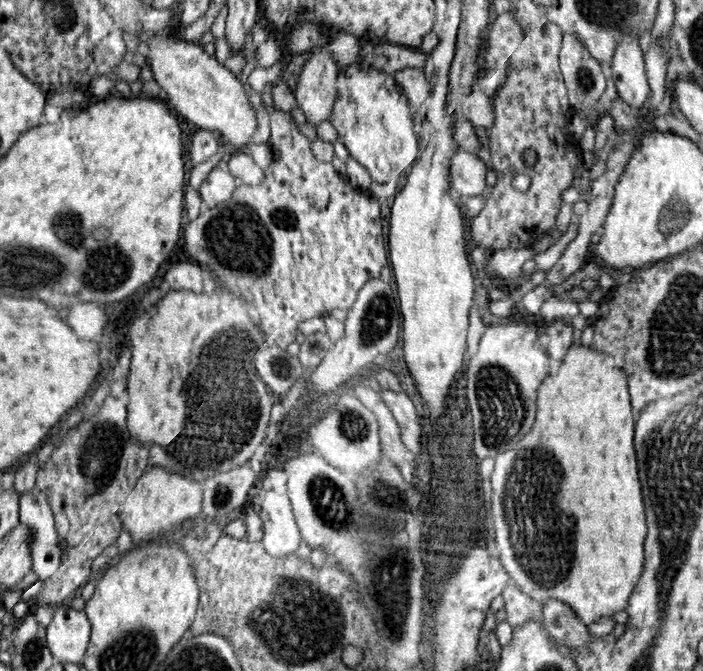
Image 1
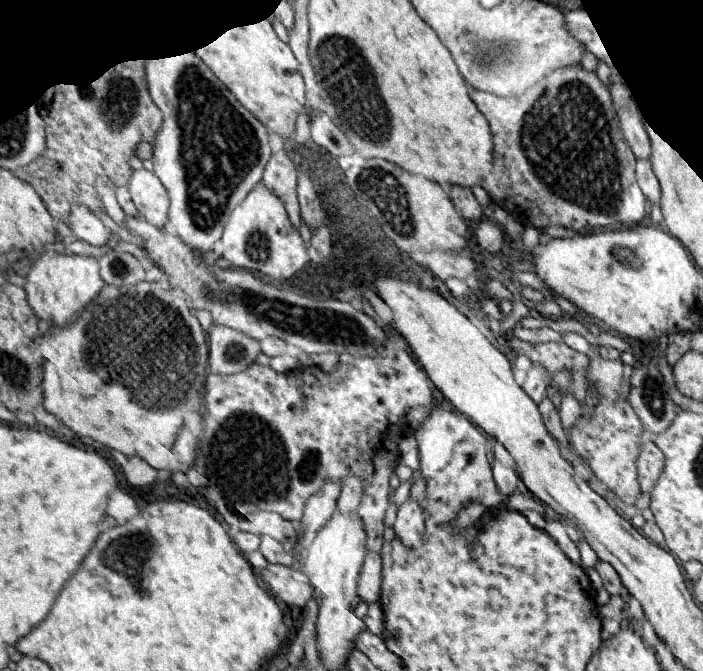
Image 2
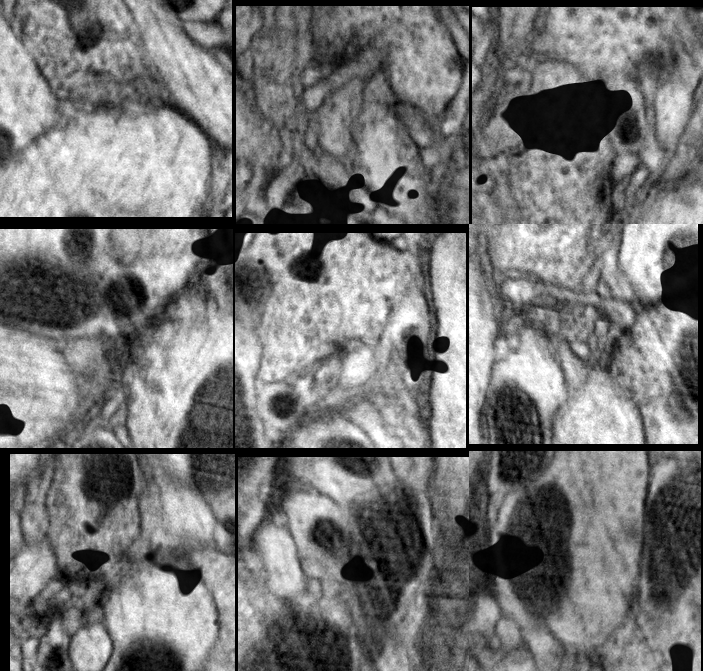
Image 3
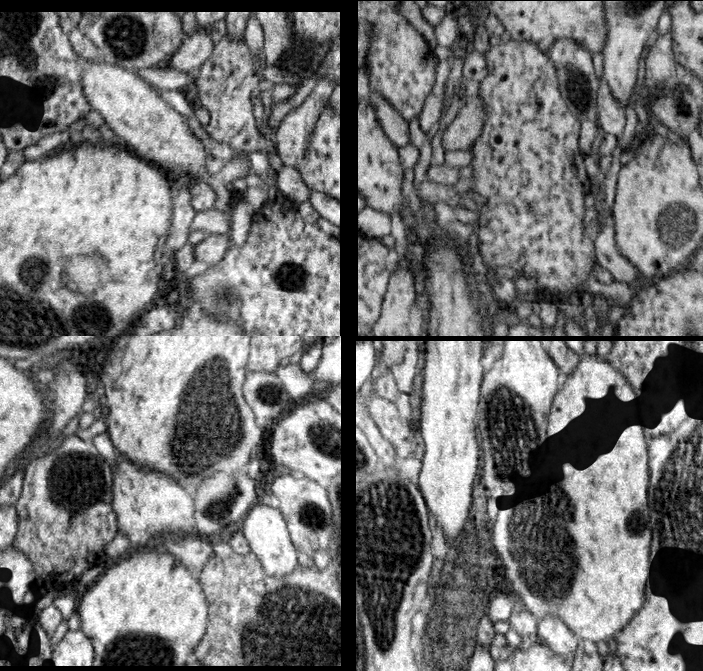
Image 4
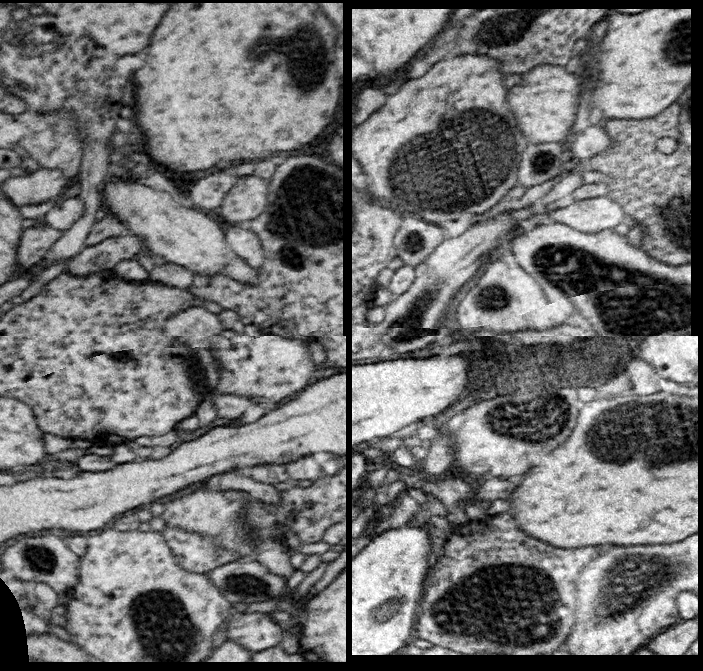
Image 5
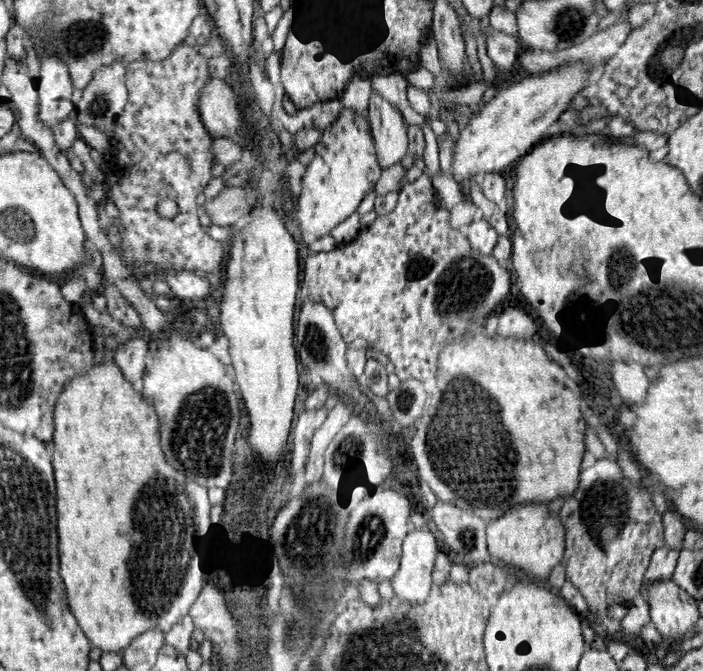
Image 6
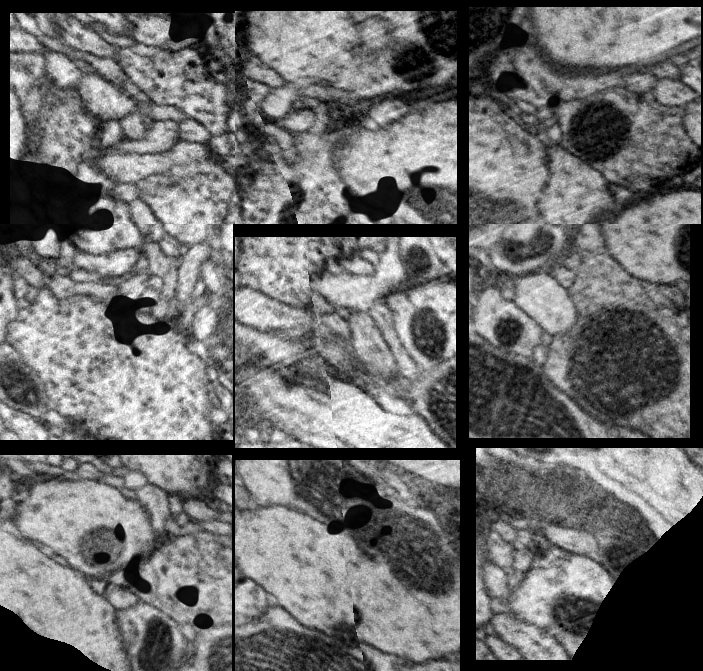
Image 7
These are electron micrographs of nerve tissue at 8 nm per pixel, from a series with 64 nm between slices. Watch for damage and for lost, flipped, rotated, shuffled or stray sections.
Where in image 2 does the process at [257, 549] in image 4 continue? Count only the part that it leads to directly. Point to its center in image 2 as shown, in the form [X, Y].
[151, 199]

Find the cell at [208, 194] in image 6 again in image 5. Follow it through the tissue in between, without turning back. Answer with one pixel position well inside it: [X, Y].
[267, 493]

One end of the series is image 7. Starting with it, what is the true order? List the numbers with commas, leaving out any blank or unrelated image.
7, 4, 3, 6, 1, 5, 2

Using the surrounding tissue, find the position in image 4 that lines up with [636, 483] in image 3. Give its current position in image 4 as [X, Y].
[637, 470]

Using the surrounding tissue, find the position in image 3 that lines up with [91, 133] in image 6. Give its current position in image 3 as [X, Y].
[632, 160]

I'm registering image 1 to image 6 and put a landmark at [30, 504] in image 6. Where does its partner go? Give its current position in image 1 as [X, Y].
[659, 459]

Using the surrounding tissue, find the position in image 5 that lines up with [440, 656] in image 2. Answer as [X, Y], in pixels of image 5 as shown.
[74, 314]

